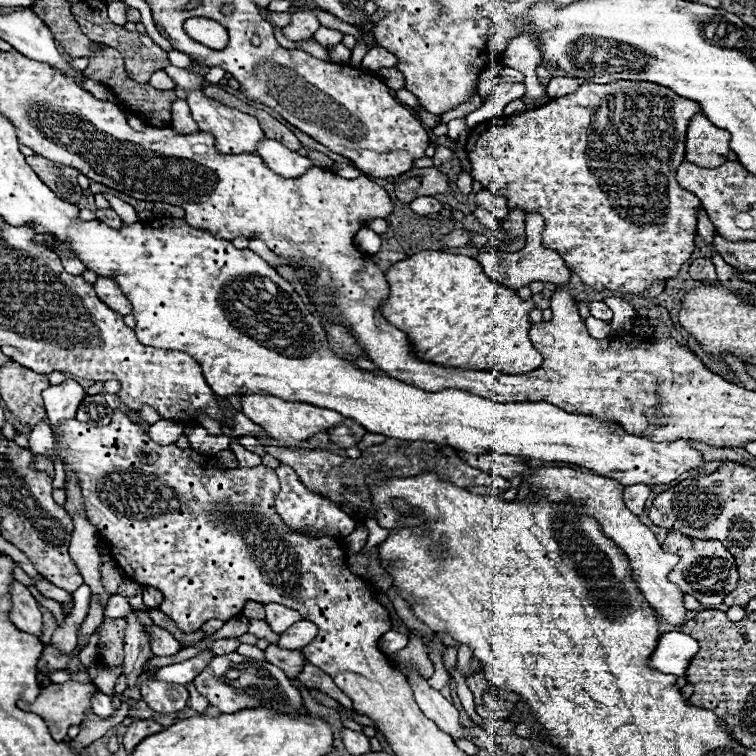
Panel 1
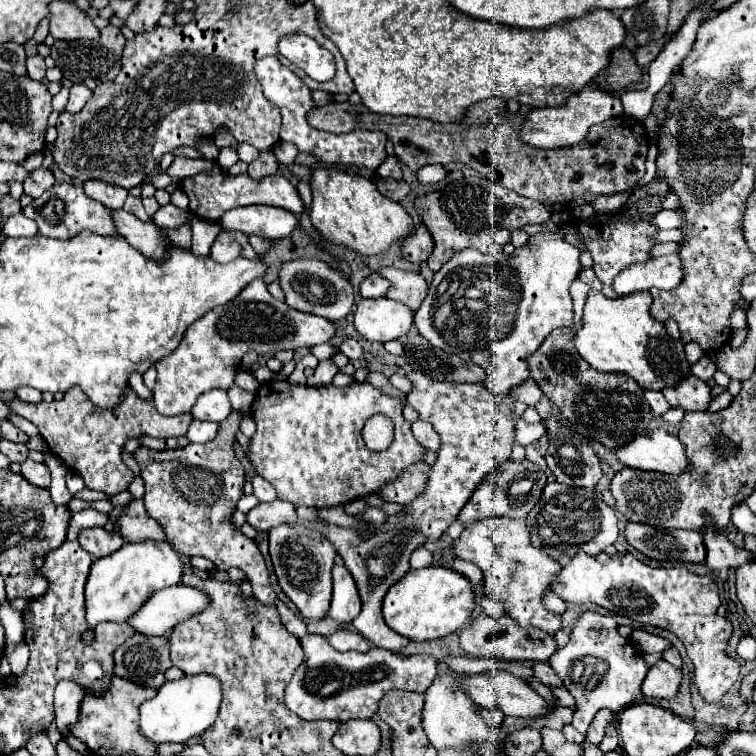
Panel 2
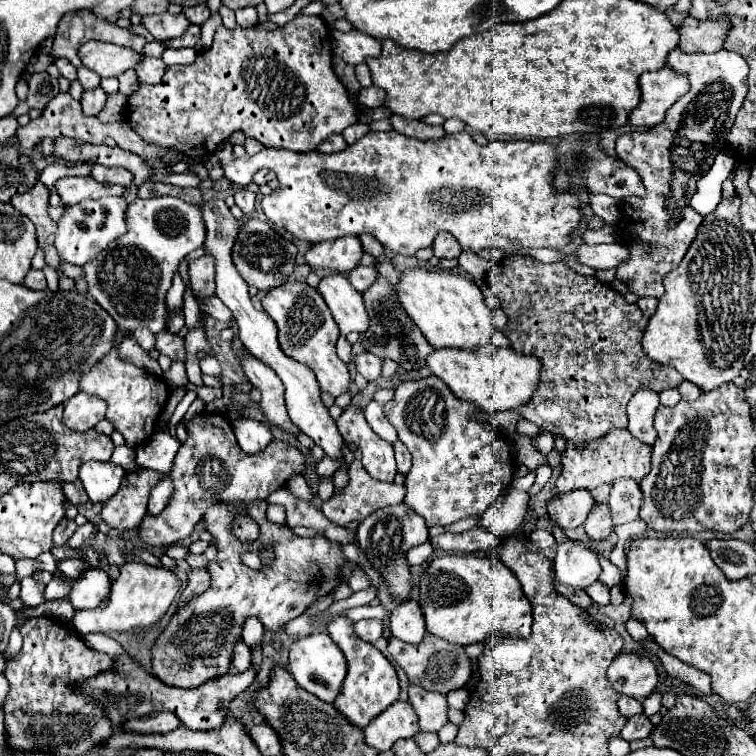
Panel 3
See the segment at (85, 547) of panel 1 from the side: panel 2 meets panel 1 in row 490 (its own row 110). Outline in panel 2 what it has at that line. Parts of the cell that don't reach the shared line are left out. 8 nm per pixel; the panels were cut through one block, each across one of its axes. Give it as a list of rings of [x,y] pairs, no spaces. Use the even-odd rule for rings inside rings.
[[[74,84],[70,88],[70,100],[66,104],[66,110],[72,112],[72,114],[80,112],[84,108],[84,104],[90,100],[90,96],[92,96],[92,90],[90,88],[86,88],[84,84]]]

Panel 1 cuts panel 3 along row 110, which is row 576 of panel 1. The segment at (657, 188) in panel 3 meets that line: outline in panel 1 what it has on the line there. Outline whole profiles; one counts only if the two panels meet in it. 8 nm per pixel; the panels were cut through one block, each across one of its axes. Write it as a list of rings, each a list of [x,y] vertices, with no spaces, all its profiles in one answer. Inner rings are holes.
[[[668,532],[662,548],[666,552],[680,556],[680,562],[676,564],[676,568],[672,568],[672,572],[668,574],[668,580],[672,580],[684,594],[696,596],[704,608],[722,604],[724,596],[736,588],[738,570],[734,566],[732,554],[728,552],[728,548],[724,548],[724,544],[720,544],[716,540],[690,538],[680,532]]]

